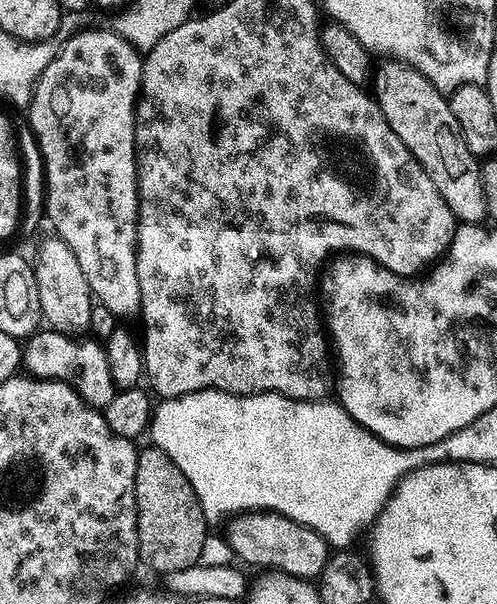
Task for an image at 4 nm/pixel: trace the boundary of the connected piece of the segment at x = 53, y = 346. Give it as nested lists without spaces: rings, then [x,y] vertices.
[[[40,329],[28,336],[22,347],[22,367],[29,376],[37,379],[56,379],[71,383],[73,389],[84,398],[89,407],[103,409],[113,400],[116,388],[110,377],[107,350],[96,341],[76,343],[71,335],[60,331]]]

